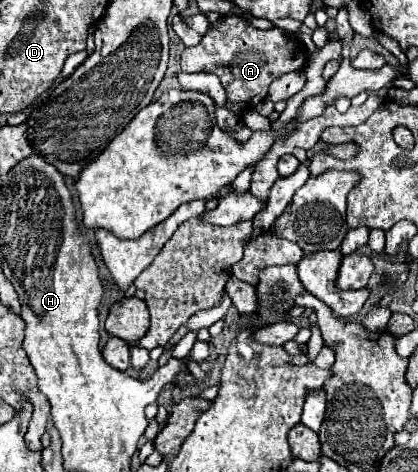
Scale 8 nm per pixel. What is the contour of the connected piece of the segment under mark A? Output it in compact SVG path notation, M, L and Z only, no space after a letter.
M225 17L221 23L213 25L205 33L199 45L187 47L181 53L183 71L215 73L227 91L227 103L243 109L253 109L261 99L267 97L271 81L275 81L283 73L303 69L305 61L307 61L307 49L299 39L295 41L277 27L269 31L255 29L239 17Z

